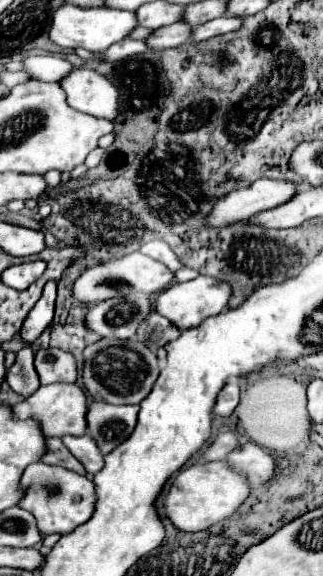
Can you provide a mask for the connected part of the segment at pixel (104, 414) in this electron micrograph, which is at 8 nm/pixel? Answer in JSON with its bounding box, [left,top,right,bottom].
[88,401,138,453]

